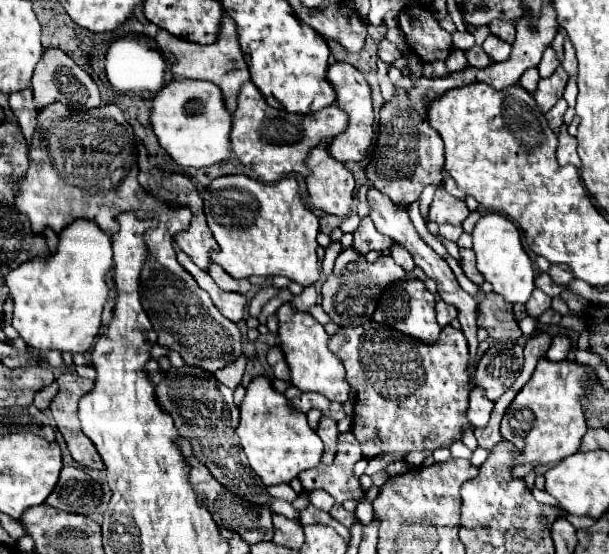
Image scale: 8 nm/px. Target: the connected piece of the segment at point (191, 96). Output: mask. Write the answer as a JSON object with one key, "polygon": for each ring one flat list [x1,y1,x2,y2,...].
{"polygon":[[172,80,156,94,150,122,160,146,184,168,204,168,224,162,232,156,232,114,226,110,220,88,212,82]]}

